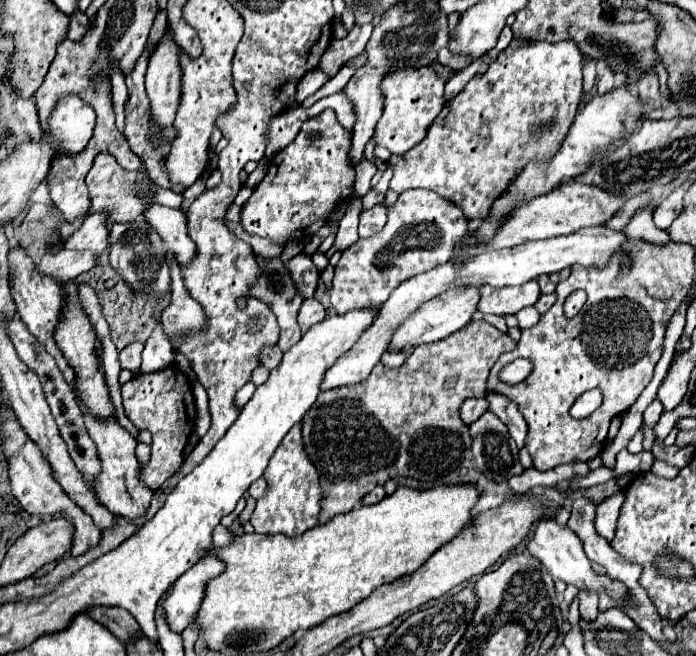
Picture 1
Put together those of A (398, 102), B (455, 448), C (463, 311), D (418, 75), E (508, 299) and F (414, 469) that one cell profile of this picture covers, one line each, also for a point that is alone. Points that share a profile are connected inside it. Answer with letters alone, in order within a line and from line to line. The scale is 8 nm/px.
A D
B F
C
E

